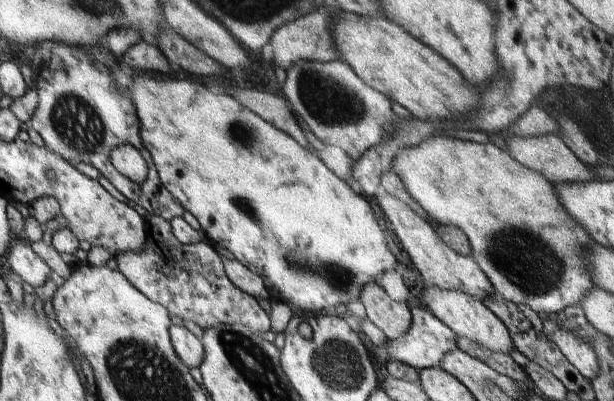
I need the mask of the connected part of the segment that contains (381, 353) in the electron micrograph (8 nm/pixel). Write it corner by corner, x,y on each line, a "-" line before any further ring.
418,305
416,309
412,309
412,313
416,315
414,319
414,327
410,328
410,331
399,337
397,340
390,339
389,346
375,347
373,355
376,355
378,361
384,361
388,363
390,360
403,361
417,370
423,370
424,368
431,368
434,366
441,366
443,359
454,350
460,349
457,339
457,333
444,323
441,319
438,319
428,308

